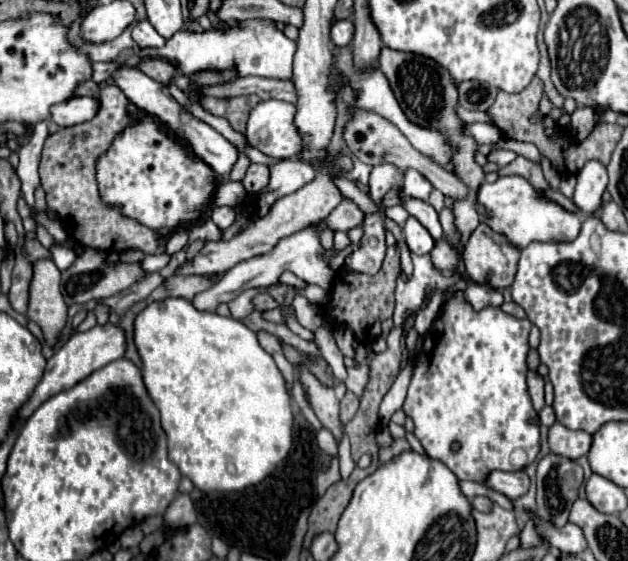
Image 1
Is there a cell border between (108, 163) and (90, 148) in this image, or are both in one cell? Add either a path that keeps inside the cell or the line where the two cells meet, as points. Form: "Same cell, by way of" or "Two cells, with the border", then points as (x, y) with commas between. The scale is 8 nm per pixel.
Two cells, with the border (118, 135), (114, 139), (113, 145), (108, 149), (108, 152), (98, 159), (96, 179), (98, 180), (99, 189)

